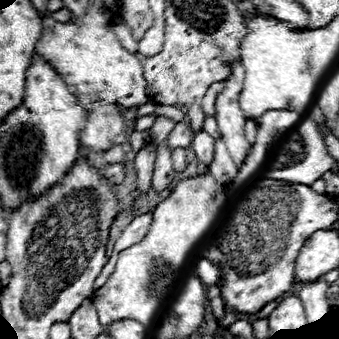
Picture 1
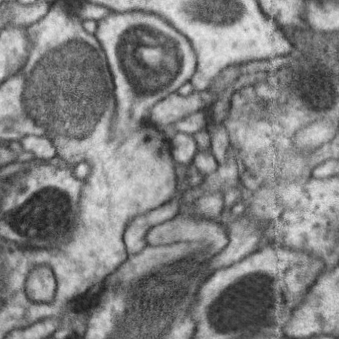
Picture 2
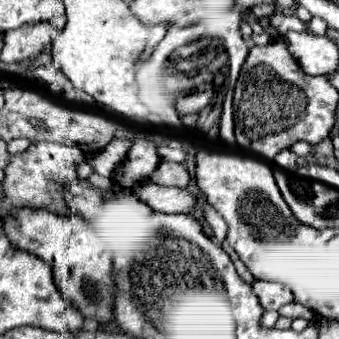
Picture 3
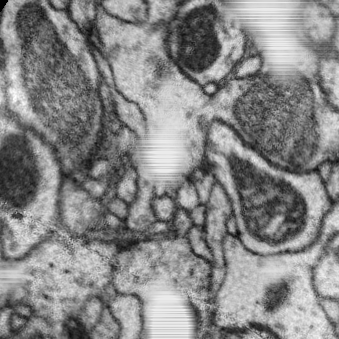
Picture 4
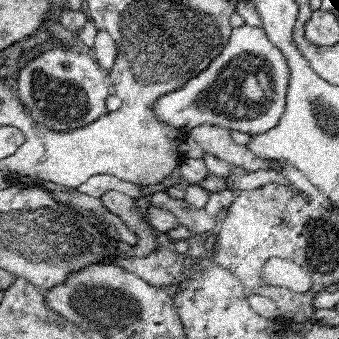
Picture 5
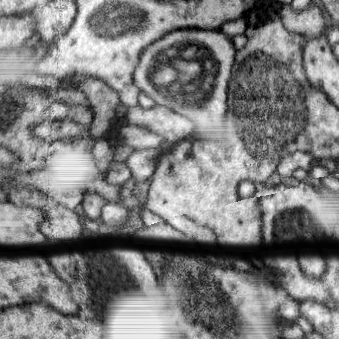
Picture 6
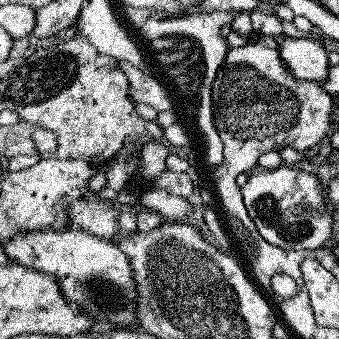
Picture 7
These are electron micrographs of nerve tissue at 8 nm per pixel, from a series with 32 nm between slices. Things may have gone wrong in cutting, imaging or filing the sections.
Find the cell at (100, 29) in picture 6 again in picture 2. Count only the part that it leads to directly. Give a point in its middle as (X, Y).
(220, 15)

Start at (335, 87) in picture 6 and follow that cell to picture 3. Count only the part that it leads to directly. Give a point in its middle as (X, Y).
(317, 54)

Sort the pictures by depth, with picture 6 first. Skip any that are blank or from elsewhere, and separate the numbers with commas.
6, 2, 5, 4, 1, 7, 3

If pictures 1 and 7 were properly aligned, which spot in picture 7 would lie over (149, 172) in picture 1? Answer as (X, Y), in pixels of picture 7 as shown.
(165, 195)

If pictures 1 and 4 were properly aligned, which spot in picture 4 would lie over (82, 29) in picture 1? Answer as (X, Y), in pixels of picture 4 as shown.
(48, 303)

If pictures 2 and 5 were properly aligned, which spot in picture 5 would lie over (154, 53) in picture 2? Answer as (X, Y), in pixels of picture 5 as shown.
(252, 88)

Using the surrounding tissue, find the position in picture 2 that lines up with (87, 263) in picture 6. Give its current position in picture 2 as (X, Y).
(269, 287)

